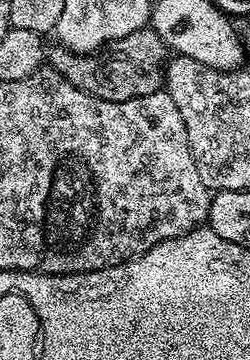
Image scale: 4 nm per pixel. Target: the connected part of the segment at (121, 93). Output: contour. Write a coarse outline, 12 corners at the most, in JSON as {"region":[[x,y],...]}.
{"region":[[151,27],[96,53],[60,43],[48,68],[108,101],[162,92],[167,50]]}

